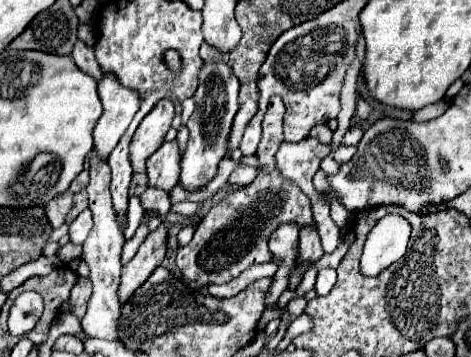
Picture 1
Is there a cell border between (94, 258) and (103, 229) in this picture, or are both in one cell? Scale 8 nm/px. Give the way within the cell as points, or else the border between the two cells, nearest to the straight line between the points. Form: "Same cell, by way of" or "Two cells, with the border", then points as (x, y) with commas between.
Same cell, by way of (93, 255)

